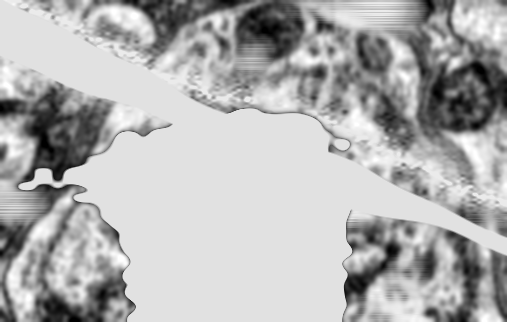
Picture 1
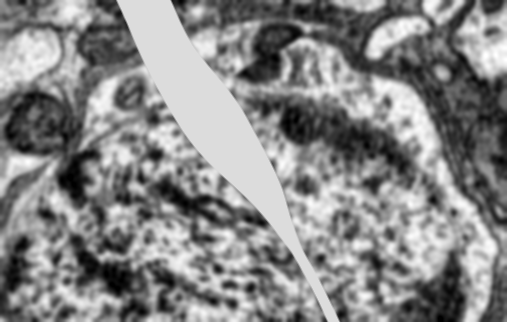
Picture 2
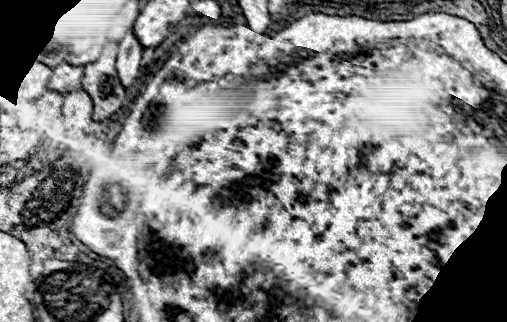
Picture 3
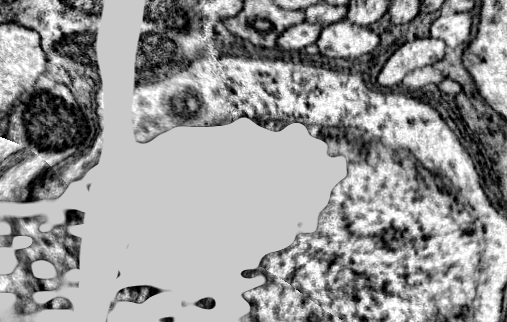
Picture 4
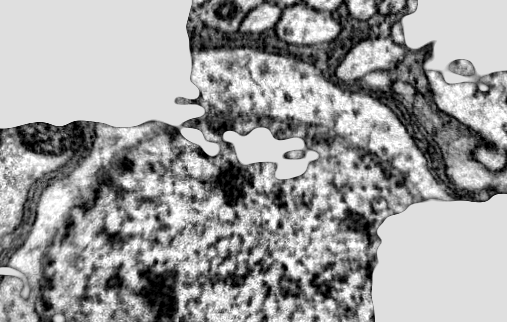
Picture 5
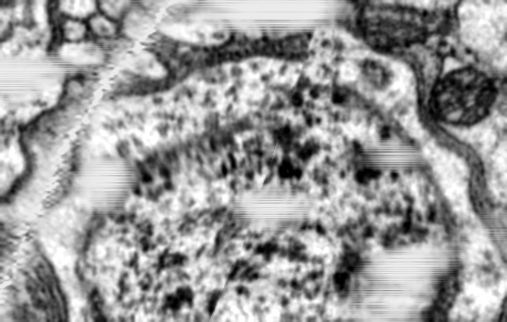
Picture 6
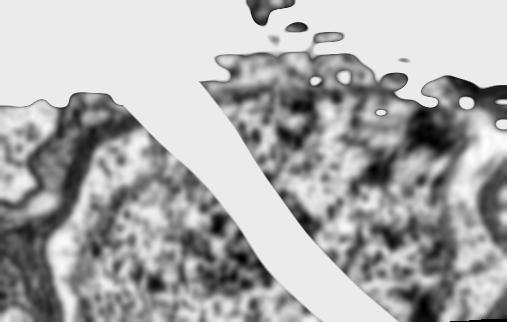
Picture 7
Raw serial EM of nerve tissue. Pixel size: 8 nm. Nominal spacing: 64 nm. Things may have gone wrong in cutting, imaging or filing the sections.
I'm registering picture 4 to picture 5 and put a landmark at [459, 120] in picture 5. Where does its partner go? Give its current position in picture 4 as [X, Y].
[500, 117]

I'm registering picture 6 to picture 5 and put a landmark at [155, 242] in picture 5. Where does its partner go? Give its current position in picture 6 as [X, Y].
[358, 209]

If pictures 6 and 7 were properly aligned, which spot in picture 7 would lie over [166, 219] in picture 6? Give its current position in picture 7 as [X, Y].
[134, 233]

